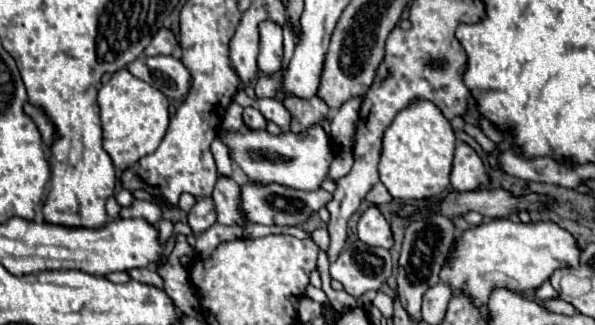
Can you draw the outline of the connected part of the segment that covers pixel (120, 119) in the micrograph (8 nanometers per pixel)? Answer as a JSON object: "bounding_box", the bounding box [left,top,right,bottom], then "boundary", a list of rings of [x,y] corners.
{"bounding_box":[97,69,169,171],"boundary":[[[121,69],[113,73],[111,79],[99,89],[97,105],[103,125],[103,147],[119,171],[129,169],[141,157],[159,147],[169,125],[169,101],[161,91],[133,77],[127,69]]]}

